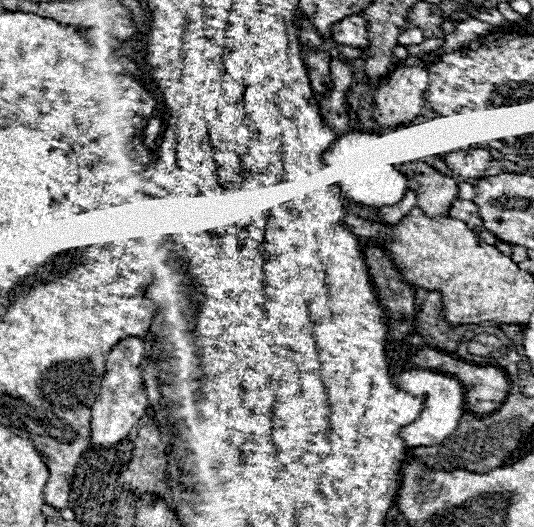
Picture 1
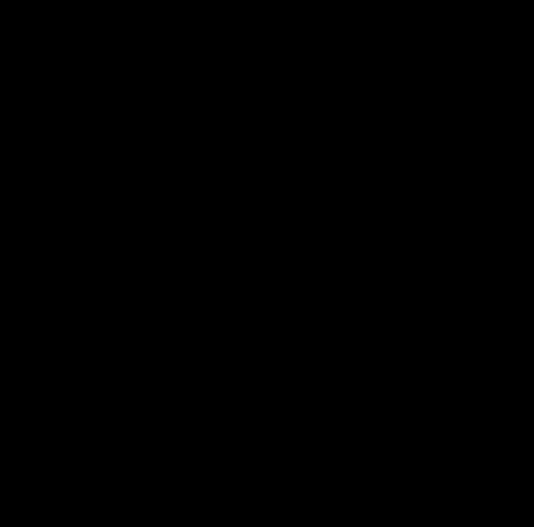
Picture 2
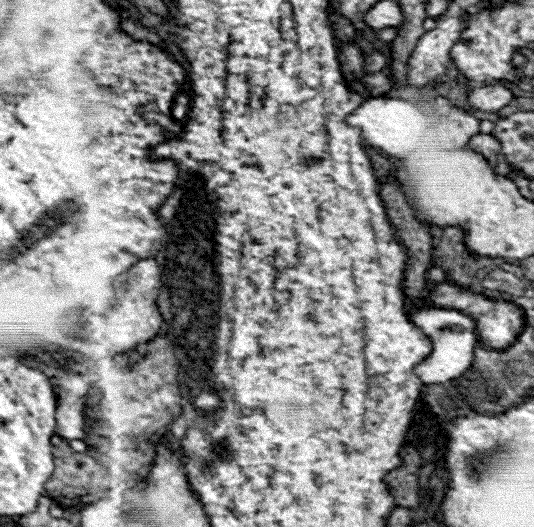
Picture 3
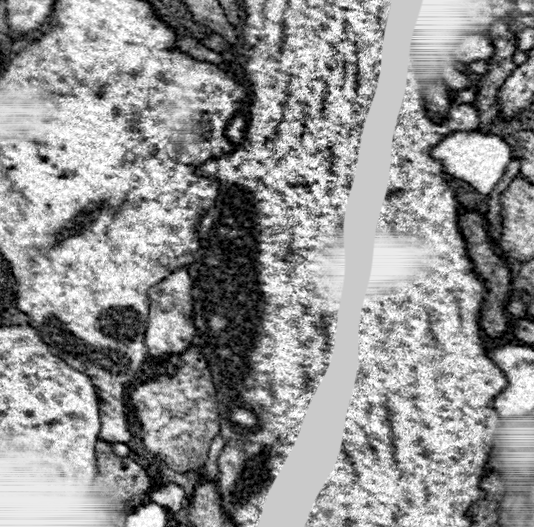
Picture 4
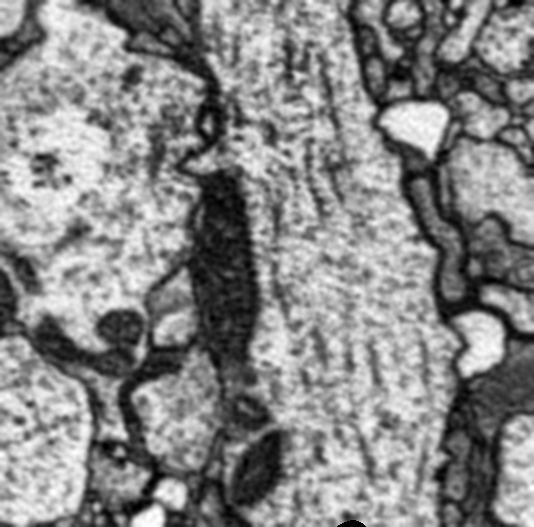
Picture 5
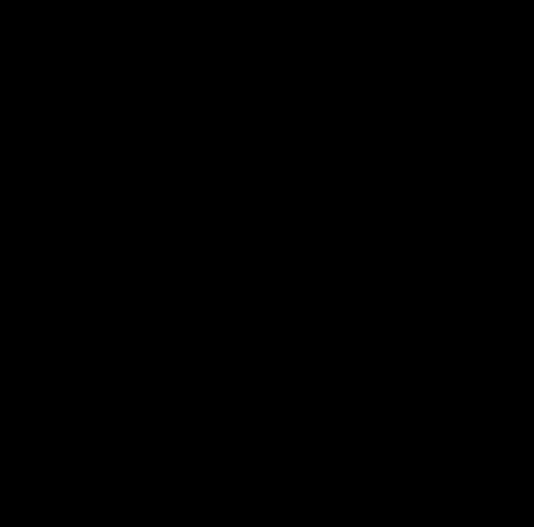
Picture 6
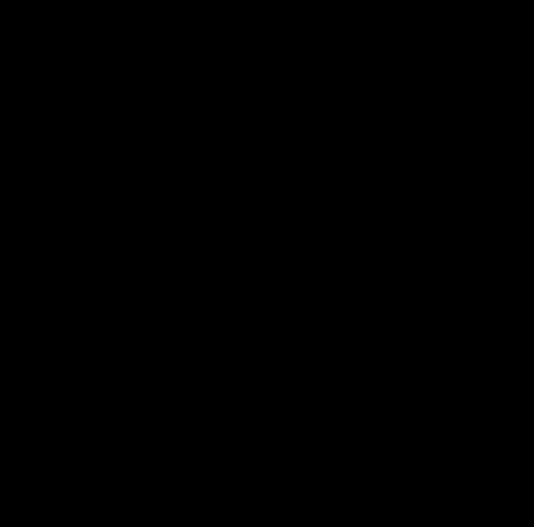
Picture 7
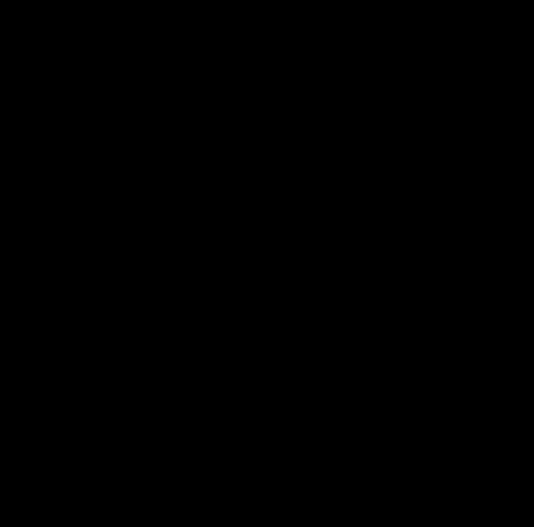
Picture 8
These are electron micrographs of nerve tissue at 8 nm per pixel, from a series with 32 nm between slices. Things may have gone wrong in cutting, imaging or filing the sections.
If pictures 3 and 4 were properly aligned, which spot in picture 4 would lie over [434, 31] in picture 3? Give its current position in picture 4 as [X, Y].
[523, 67]

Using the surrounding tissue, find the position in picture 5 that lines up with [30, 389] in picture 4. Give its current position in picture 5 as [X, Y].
[22, 397]

